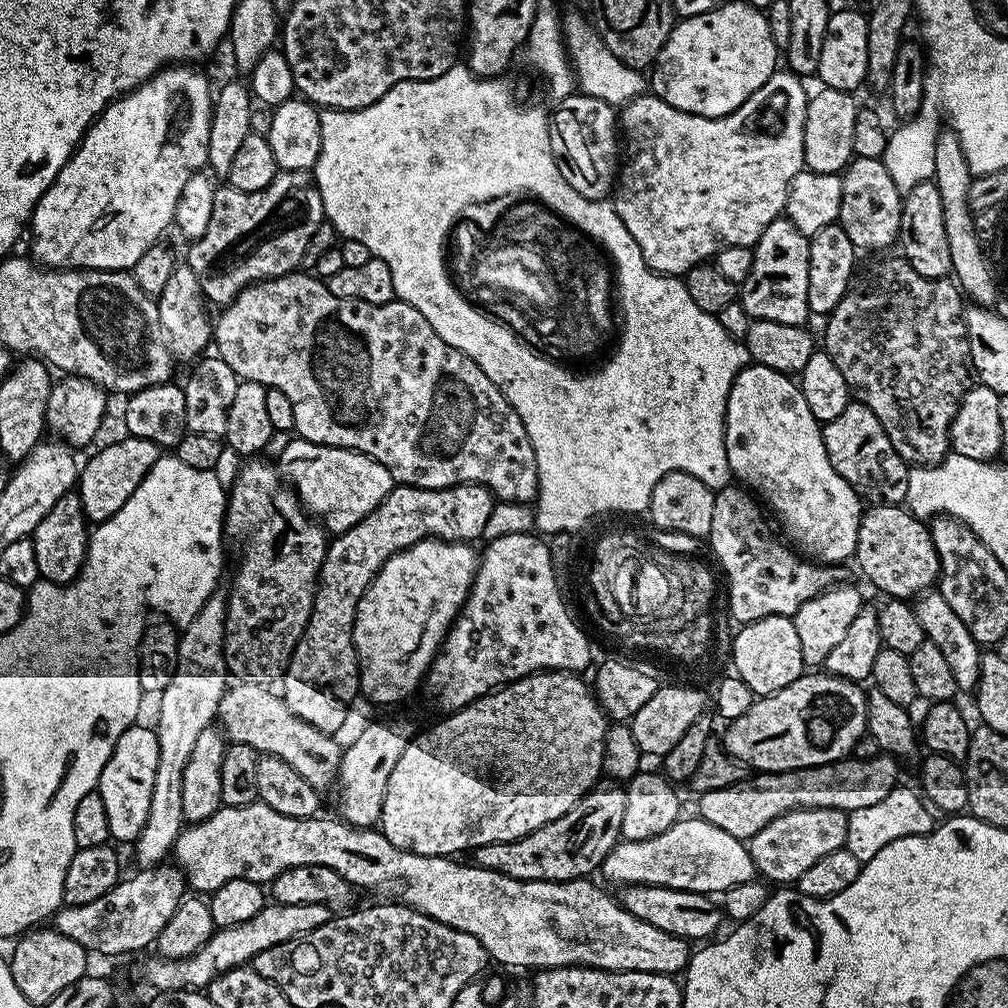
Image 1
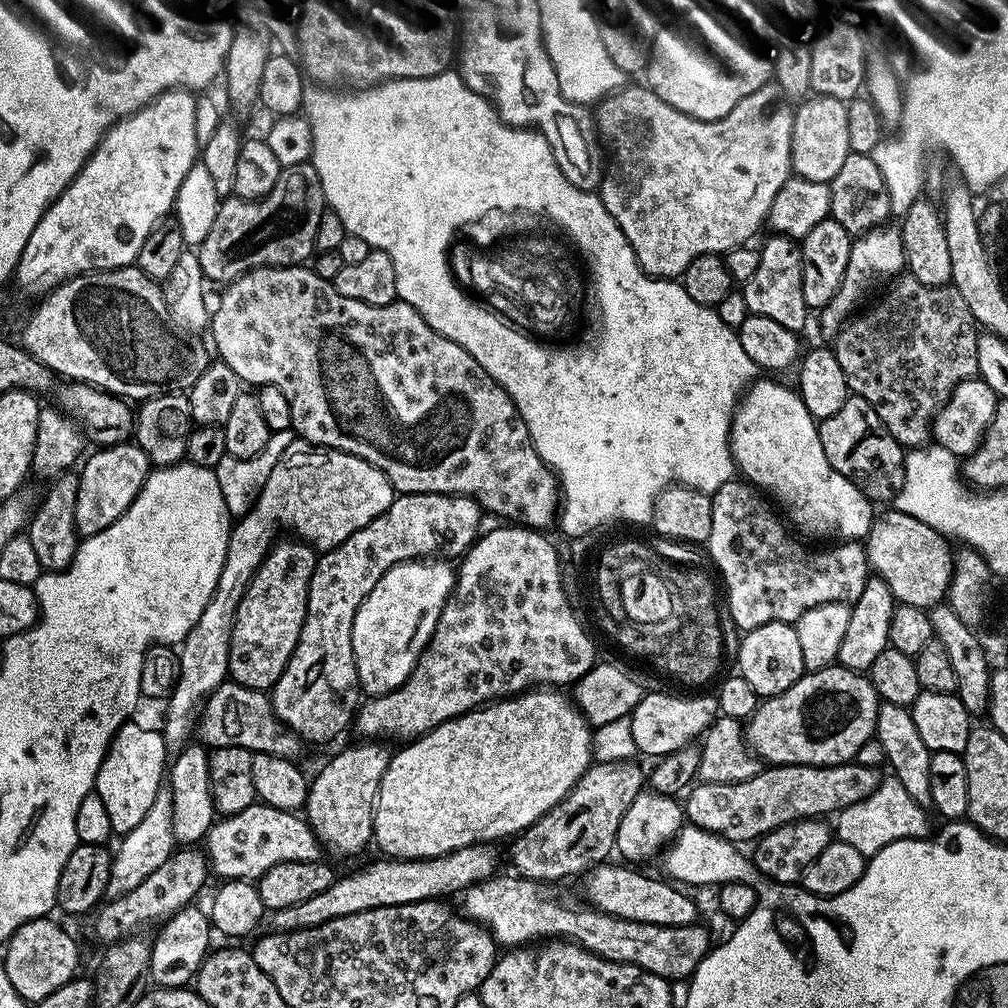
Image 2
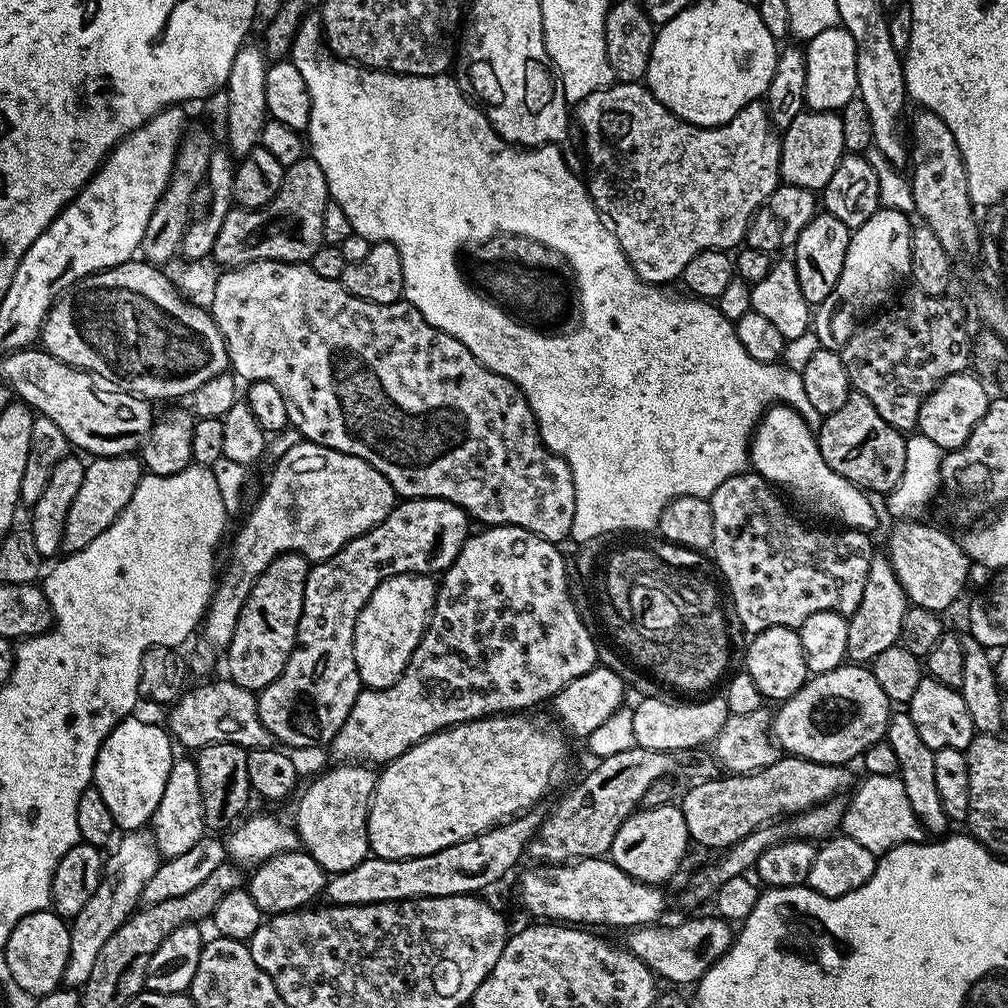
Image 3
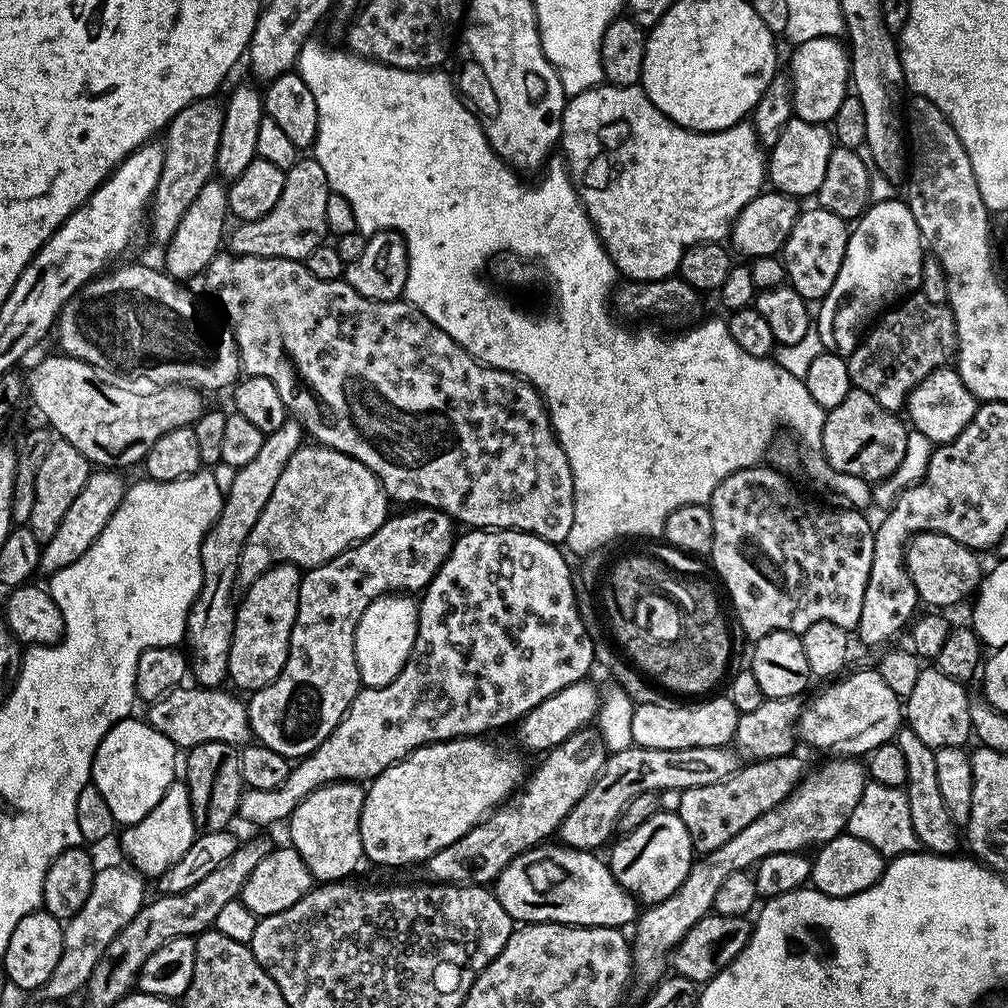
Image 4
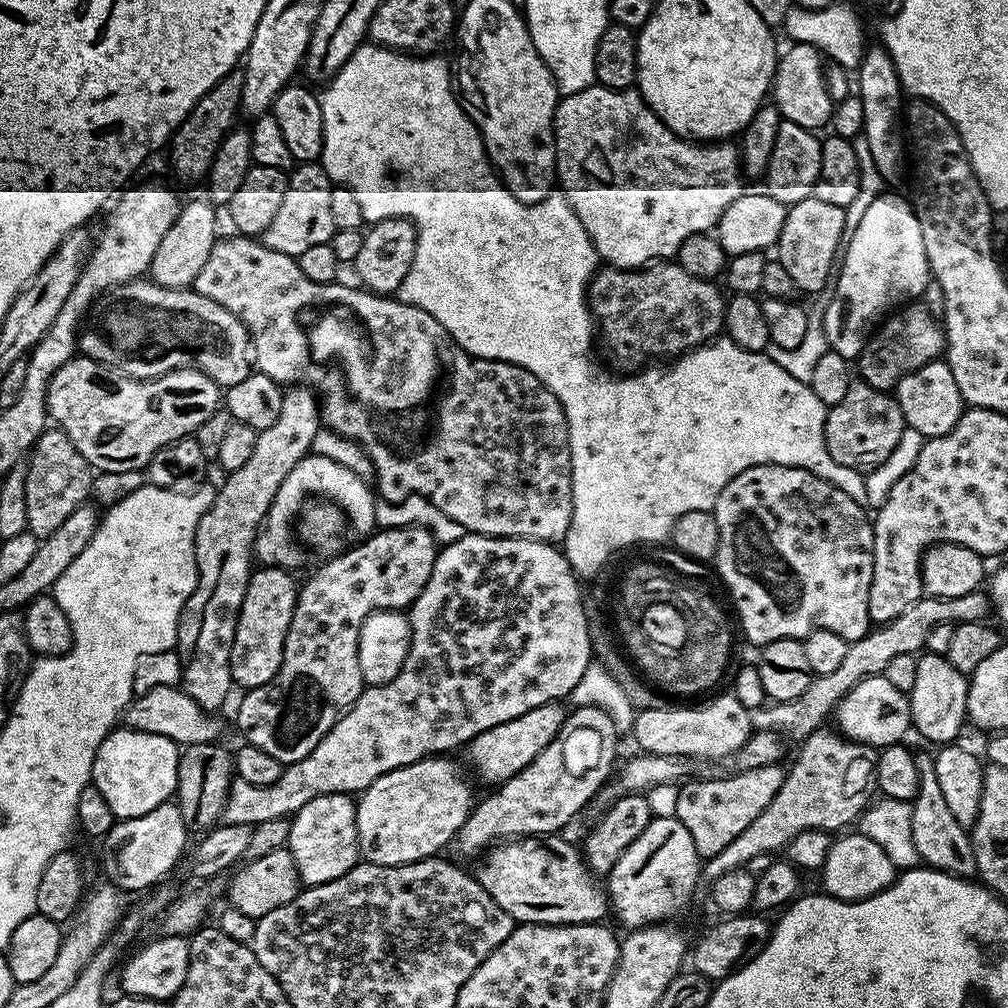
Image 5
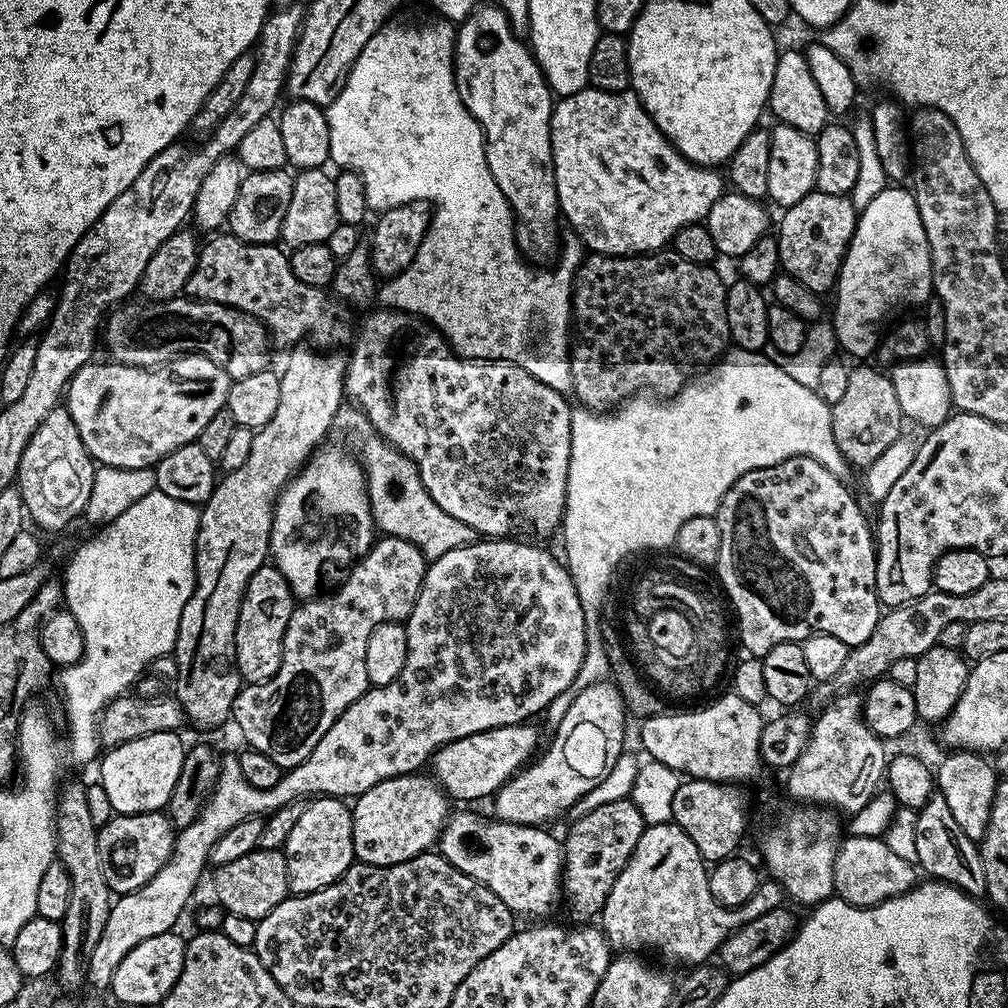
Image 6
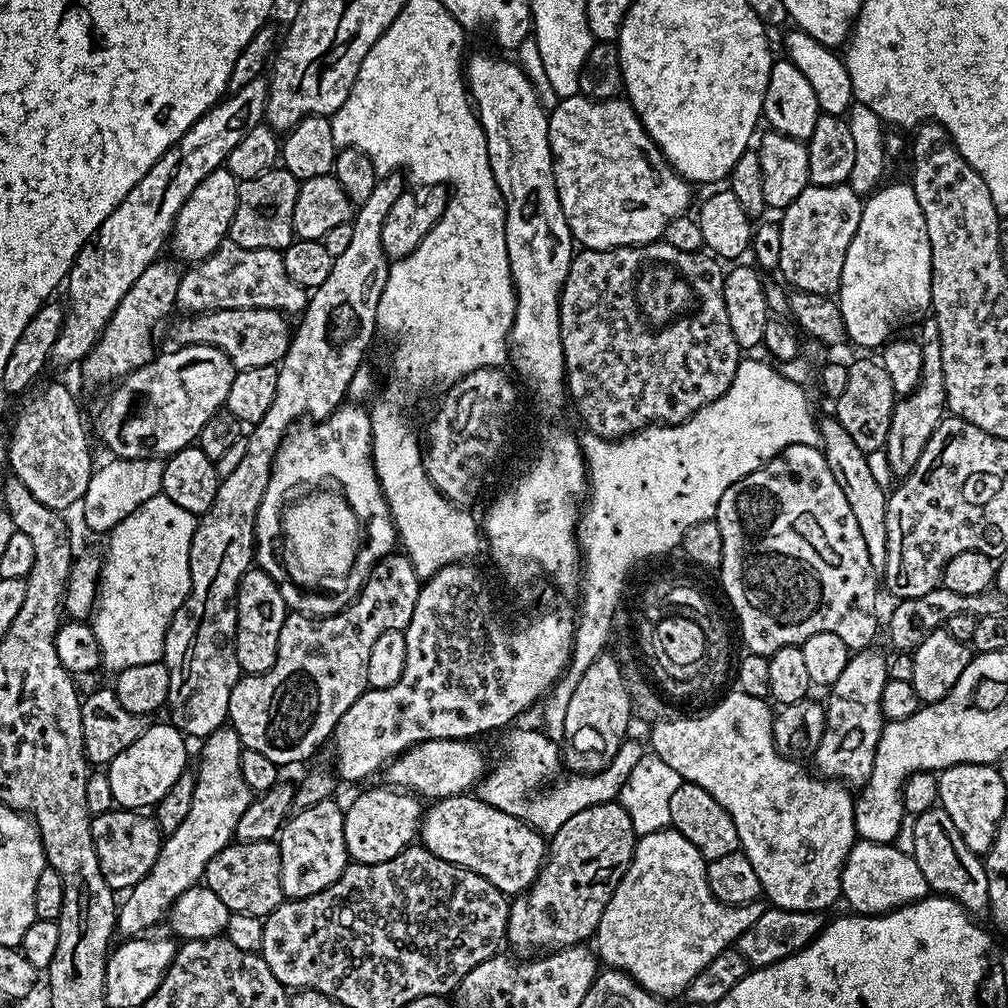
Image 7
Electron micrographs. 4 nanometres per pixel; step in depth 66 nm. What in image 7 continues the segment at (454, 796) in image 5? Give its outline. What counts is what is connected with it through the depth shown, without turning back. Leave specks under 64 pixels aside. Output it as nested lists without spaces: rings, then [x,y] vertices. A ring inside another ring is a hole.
[[[392,786],[372,788],[344,808],[344,837],[349,857],[358,864],[377,864],[394,858],[417,839],[422,804],[415,795]]]

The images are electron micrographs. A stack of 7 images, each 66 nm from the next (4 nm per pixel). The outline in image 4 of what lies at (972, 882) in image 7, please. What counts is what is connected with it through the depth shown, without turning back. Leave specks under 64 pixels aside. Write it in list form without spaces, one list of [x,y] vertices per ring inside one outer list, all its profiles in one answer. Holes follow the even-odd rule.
[[[901,727],[896,734],[895,744],[902,750],[902,758],[906,758],[906,774],[908,782],[906,785],[909,798],[910,817],[914,826],[914,834],[919,840],[921,849],[934,852],[937,856],[950,856],[962,844],[962,836],[958,833],[958,826],[950,818],[946,810],[946,802],[942,802],[942,794],[938,791],[938,762],[936,753],[914,730],[910,727]]]

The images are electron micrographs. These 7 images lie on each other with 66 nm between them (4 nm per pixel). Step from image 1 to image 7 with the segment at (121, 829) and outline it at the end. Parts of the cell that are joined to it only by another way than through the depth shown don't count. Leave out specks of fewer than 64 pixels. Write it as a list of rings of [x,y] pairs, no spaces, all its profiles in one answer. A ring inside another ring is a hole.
[[[171,722],[149,723],[142,738],[138,738],[134,746],[126,746],[126,750],[122,750],[122,754],[118,754],[118,758],[106,766],[113,801],[124,810],[148,810],[156,805],[189,767],[188,748],[184,743],[184,733],[178,731]]]

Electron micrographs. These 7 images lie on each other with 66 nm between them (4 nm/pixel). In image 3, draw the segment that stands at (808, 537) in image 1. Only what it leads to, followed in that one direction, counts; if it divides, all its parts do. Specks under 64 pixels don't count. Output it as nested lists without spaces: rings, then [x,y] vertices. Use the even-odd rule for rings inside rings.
[[[772,405],[767,412],[764,413],[764,415],[761,417],[761,420],[757,424],[756,430],[753,433],[753,437],[750,441],[749,445],[749,463],[751,464],[751,467],[753,468],[753,471],[759,473],[761,477],[763,477],[767,482],[769,482],[771,485],[774,485],[775,487],[781,488],[783,490],[788,490],[798,501],[808,505],[808,506],[814,506],[817,508],[817,510],[830,517],[830,518],[836,518],[840,520],[840,524],[843,527],[850,527],[850,528],[856,528],[860,531],[867,531],[872,532],[873,529],[878,524],[878,516],[876,514],[876,510],[873,506],[873,504],[870,502],[871,497],[864,492],[863,489],[860,489],[856,485],[849,482],[848,479],[842,478],[840,474],[838,474],[836,471],[831,470],[830,466],[826,465],[826,460],[822,458],[819,441],[817,440],[817,437],[815,436],[815,433],[810,430],[811,425],[801,418],[801,416],[793,410],[788,405]]]

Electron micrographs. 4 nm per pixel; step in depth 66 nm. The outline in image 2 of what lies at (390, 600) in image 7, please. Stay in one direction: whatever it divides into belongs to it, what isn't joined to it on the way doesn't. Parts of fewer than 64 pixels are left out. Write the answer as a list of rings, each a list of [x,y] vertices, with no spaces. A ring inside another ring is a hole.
[[[406,492],[392,499],[390,506],[381,516],[373,518],[366,526],[362,526],[362,530],[350,534],[346,542],[323,553],[317,559],[316,569],[310,578],[306,618],[298,642],[294,646],[294,654],[278,682],[270,689],[272,709],[276,711],[276,717],[295,736],[299,736],[301,741],[324,744],[327,740],[334,739],[347,724],[349,727],[353,723],[354,713],[362,696],[352,649],[354,614],[358,614],[358,606],[362,606],[366,594],[370,594],[370,590],[378,586],[378,578],[382,578],[386,570],[407,560],[432,558],[437,553],[444,558],[463,557],[481,535],[480,516],[482,517],[481,506],[471,496],[447,496],[441,492]]]

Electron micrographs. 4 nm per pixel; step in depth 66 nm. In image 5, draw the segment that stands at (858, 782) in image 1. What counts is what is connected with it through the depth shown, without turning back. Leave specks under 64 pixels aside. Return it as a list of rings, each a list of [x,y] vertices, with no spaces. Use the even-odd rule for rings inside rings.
[[[771,764],[761,768],[751,768],[745,772],[738,772],[734,776],[727,776],[721,780],[693,780],[679,785],[676,819],[686,826],[690,838],[694,842],[694,850],[702,858],[720,853],[778,794],[784,781],[785,769],[780,764]]]

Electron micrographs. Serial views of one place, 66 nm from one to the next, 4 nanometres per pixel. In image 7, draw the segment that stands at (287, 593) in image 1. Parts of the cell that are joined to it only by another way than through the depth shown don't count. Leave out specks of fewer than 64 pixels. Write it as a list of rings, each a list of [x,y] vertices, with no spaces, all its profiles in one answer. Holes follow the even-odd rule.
[[[253,566],[246,574],[242,574],[236,591],[236,657],[241,673],[257,676],[270,670],[270,666],[274,666],[274,658],[278,654],[278,634],[282,634],[284,619],[288,615],[290,615],[288,603],[282,598],[282,590],[278,590],[270,574],[266,574],[259,566]]]

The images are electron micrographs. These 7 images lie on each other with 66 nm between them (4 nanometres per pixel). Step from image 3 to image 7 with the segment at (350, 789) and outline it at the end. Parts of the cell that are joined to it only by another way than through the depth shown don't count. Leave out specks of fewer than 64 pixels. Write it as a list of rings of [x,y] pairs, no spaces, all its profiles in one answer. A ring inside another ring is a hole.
[[[329,798],[310,810],[289,815],[278,833],[282,858],[282,890],[290,900],[318,894],[336,881],[350,863],[344,837],[344,808]]]

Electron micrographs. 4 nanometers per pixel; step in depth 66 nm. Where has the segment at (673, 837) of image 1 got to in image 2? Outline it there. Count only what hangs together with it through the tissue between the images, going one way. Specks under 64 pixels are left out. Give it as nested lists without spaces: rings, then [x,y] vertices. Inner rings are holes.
[[[683,825],[677,836],[663,853],[664,873],[669,879],[681,885],[719,886],[730,881],[740,881],[748,884],[756,894],[756,900],[763,901],[770,894],[770,890],[784,890],[787,885],[778,883],[772,877],[762,874],[759,865],[744,856],[733,841],[714,835],[700,827]]]

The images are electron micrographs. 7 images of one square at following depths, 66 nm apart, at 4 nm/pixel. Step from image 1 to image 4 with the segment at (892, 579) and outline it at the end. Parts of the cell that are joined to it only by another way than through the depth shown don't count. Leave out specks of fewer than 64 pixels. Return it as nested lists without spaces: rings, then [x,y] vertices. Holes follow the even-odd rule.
[[[917,532],[908,541],[904,550],[904,564],[910,574],[910,582],[914,582],[914,590],[921,605],[932,610],[949,610],[955,604],[975,593],[980,587],[982,567],[975,551],[967,548],[962,542],[954,542],[954,538],[946,538],[946,534],[937,532]]]

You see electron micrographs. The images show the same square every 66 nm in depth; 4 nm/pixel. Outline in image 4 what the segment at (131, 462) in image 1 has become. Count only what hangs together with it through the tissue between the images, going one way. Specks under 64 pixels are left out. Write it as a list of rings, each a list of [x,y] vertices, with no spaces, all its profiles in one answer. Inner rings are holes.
[[[96,470],[89,475],[86,486],[78,490],[78,498],[70,502],[62,522],[58,522],[58,530],[54,530],[54,538],[50,538],[40,549],[39,571],[41,573],[51,574],[70,566],[70,562],[78,562],[78,558],[82,558],[82,554],[86,554],[86,550],[94,546],[98,534],[106,530],[106,522],[110,522],[114,510],[118,510],[124,497],[126,480],[120,476],[123,475],[116,470]]]

